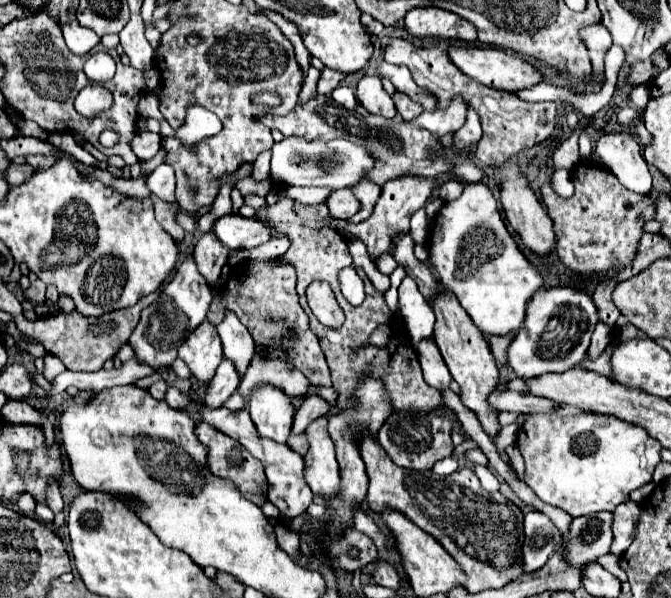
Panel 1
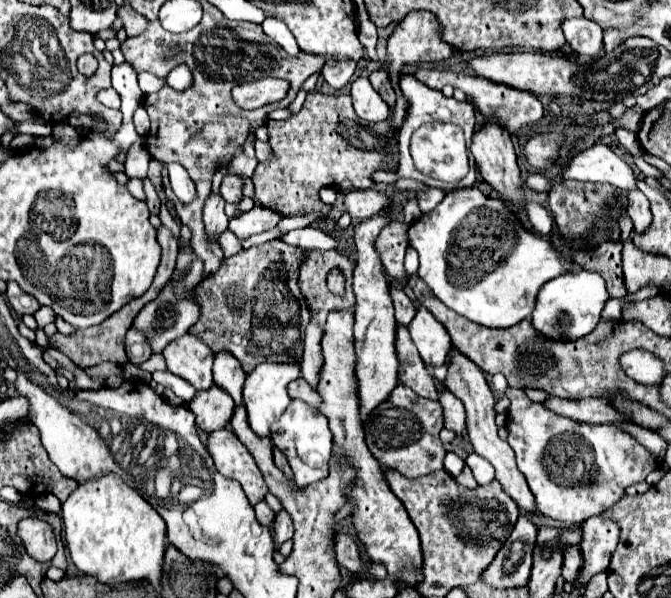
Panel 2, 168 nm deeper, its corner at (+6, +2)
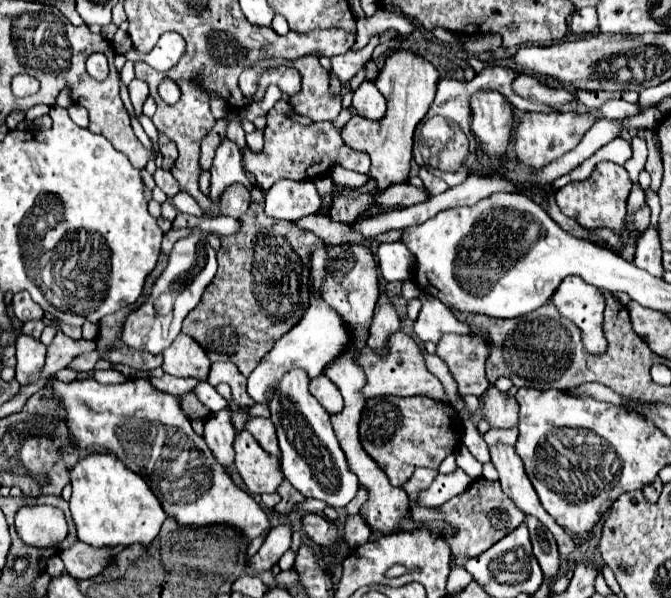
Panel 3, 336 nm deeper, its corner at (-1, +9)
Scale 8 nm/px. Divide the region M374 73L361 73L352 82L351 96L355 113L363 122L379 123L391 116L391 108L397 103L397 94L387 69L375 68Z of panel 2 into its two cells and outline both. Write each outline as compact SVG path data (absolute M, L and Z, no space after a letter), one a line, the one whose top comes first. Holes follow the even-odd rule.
M376 67L375 69L374 73L368 73L368 80L374 86L374 90L384 99L384 102L393 108L397 103L397 94L389 74L387 74L387 69L380 69L380 67Z
M361 73L351 84L349 96L351 96L355 113L363 119L363 122L376 124L389 119L391 107L374 90L374 86L368 80L368 74Z

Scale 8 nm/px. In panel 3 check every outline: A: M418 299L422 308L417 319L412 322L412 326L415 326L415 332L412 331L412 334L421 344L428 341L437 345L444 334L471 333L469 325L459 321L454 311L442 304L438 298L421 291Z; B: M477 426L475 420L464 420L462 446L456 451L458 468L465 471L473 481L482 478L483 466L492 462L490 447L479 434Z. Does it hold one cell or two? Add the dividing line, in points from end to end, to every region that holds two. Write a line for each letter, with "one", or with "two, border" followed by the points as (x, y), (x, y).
A: one
B: two, border (462, 445), (473, 455), (484, 464)

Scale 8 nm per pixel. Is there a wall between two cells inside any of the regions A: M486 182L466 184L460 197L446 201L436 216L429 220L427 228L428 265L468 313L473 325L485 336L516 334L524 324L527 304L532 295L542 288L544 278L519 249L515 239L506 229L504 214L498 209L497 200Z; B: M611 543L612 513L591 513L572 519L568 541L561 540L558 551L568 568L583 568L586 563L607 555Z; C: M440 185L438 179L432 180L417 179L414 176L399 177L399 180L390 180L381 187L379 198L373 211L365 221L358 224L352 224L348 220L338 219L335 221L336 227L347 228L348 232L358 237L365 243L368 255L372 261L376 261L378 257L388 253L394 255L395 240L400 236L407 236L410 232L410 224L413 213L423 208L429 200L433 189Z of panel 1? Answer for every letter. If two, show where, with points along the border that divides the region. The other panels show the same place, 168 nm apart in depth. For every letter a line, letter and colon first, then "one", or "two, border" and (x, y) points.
A: one
B: one
C: one

